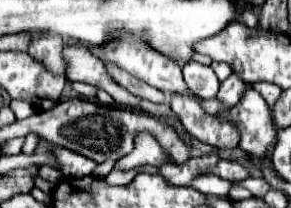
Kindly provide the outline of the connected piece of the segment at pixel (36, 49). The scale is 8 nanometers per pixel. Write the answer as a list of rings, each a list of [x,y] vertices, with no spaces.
[[[34,36],[28,48],[28,54],[40,60],[48,70],[62,74],[64,72],[62,46],[64,46],[64,40],[60,36]]]

